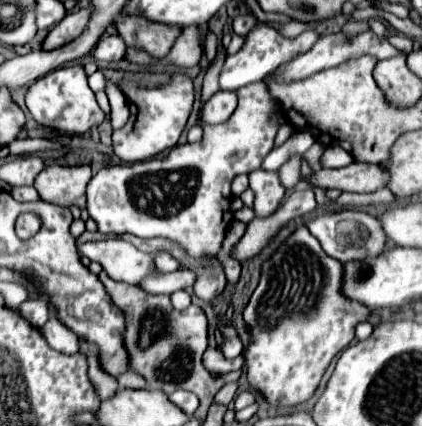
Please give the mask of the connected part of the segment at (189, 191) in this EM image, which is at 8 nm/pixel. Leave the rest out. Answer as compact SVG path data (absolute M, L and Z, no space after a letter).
M253 83L253 85L247 85L243 89L239 89L239 95L241 95L241 101L239 101L239 107L235 109L235 113L225 121L225 123L219 123L219 125L207 125L205 121L201 123L199 119L199 125L203 127L203 139L197 141L197 143L191 143L191 145L183 145L183 147L173 147L163 159L147 159L147 161L139 161L139 163L121 163L121 165L109 165L109 167L103 167L99 169L93 179L89 181L87 185L87 211L91 215L91 219L95 219L97 227L99 227L99 233L115 233L115 235L121 235L121 233L133 233L137 237L167 237L171 241L177 241L181 247L185 247L189 251L189 255L193 257L201 257L201 255L217 255L219 247L221 247L221 241L233 221L233 211L231 211L231 201L233 201L233 193L231 193L231 181L235 179L235 175L239 173L251 173L253 169L261 167L265 155L273 149L273 143L275 143L275 135L279 131L279 125L281 125L281 113L279 113L279 107L277 103L271 99L271 95L267 93L267 87L263 83Z

